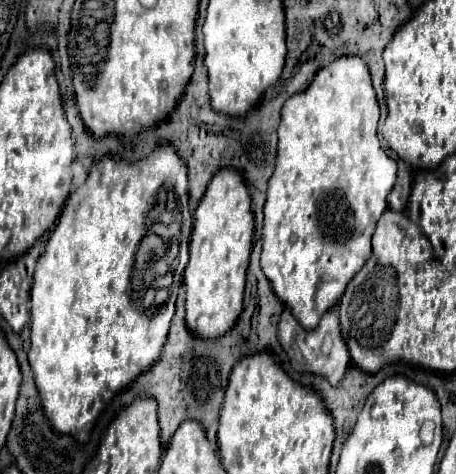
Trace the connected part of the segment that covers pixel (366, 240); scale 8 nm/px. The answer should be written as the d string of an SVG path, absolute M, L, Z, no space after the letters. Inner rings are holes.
M343 56L317 72L311 86L291 96L283 106L279 126L277 164L267 188L263 220L261 270L277 298L289 306L305 330L313 330L321 316L343 296L349 280L371 256L371 236L387 208L387 194L395 184L397 162L391 160L377 138L379 104L365 62Z

